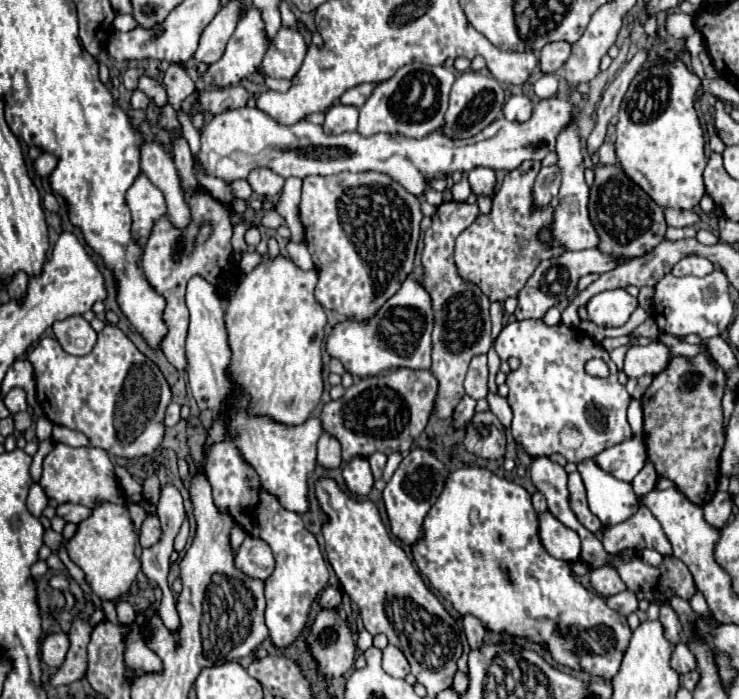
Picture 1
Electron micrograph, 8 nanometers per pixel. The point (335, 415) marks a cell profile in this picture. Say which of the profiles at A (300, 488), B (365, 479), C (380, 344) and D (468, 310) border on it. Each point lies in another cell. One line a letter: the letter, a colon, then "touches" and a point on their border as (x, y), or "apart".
A: touches (321, 425)
B: touches (355, 457)
C: touches (392, 369)
D: touches (436, 388)

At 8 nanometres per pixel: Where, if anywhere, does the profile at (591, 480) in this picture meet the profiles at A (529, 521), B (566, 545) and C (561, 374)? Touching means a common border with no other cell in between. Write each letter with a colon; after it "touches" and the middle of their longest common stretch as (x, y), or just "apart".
A: apart
B: apart
C: touches (585, 459)

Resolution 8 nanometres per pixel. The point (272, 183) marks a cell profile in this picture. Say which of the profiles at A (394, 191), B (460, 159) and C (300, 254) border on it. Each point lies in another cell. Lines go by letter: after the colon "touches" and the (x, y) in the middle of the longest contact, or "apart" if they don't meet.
A: apart
B: touches (268, 169)
C: apart

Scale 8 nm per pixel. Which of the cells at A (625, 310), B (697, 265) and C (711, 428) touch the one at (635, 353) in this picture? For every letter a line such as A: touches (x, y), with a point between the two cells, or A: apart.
A: apart
B: apart
C: touches (664, 368)

